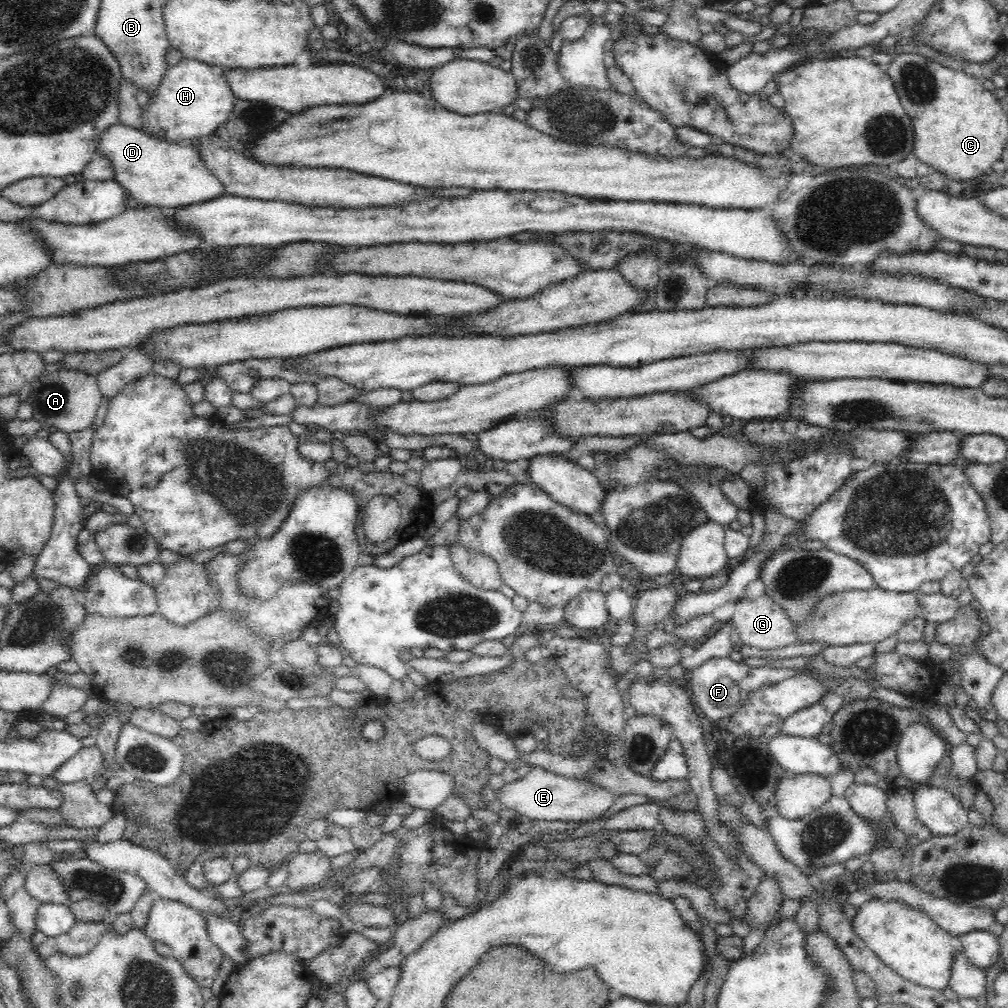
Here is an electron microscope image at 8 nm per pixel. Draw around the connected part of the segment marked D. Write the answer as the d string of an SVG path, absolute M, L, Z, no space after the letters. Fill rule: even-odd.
M120 121L102 130L95 156L106 157L114 172L113 180L121 184L128 196L148 206L176 210L176 206L199 204L225 195L218 178L206 169L197 146L157 139Z

